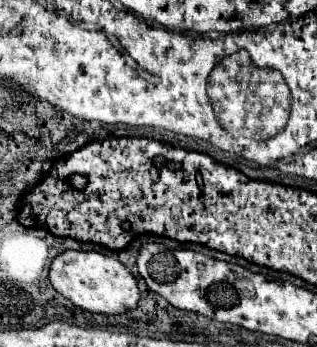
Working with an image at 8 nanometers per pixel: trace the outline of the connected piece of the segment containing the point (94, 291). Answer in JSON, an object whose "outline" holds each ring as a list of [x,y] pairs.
{"outline":[[[66,250],[58,254],[50,266],[50,282],[56,292],[68,298],[82,310],[100,312],[100,314],[122,314],[132,310],[140,302],[138,282],[132,272],[116,258],[110,258],[102,252],[84,252],[84,250]]]}

